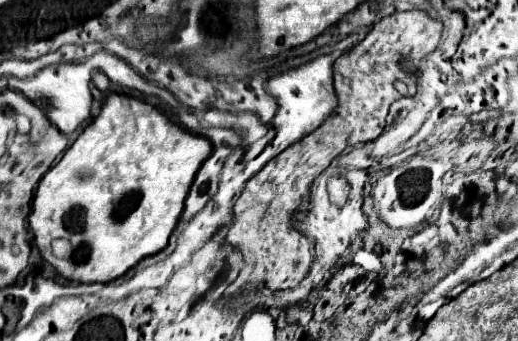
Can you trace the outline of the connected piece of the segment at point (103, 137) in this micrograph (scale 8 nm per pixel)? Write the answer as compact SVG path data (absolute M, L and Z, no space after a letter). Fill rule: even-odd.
M125 93L107 95L99 115L93 117L75 143L65 151L63 159L39 181L33 197L33 211L29 215L29 229L33 231L43 259L67 279L79 283L107 283L121 277L143 257L159 253L167 245L169 235L183 213L187 191L211 151L213 147L205 137L183 131L183 127L173 119L167 119L167 113L159 107L151 107L149 103L143 103L143 99ZM59 237L69 239L75 245L69 259L57 259L51 253L51 241Z

